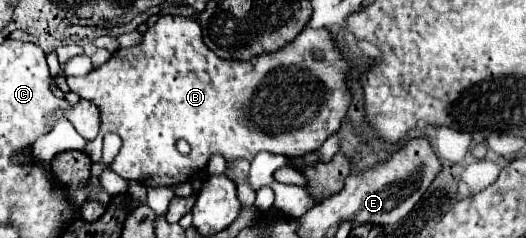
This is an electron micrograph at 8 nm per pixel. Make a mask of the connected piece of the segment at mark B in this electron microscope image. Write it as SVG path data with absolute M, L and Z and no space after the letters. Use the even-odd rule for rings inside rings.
M161 16L151 28L147 28L147 32L143 34L143 40L137 46L133 46L129 50L121 50L121 52L117 52L117 56L113 52L111 58L103 66L91 70L83 78L67 78L67 84L69 84L71 92L77 92L81 98L91 100L93 104L97 104L97 108L101 112L101 130L99 130L99 136L93 142L87 142L87 146L85 146L85 152L91 156L93 162L97 162L101 158L103 136L107 132L115 132L115 134L121 136L123 146L121 146L119 154L115 156L113 164L109 166L109 170L117 172L125 180L135 180L135 182L139 182L143 186L153 186L153 188L157 188L157 186L169 186L169 188L173 188L173 186L177 186L181 182L187 182L197 172L205 170L205 166L209 164L209 160L211 160L213 154L221 154L227 162L235 162L235 160L249 160L251 162L253 156L257 152L263 152L263 150L265 152L273 152L273 154L283 154L287 158L299 158L299 156L305 156L305 154L317 150L331 134L335 134L341 128L341 120L345 118L345 112L349 108L351 96L349 96L347 86L345 86L347 70L349 70L349 66L345 64L345 60L337 52L333 40L331 40L331 34L327 30L323 30L323 28L321 30L313 30L313 28L305 26L301 30L301 34L293 42L289 42L287 46L283 46L277 52L267 52L267 54L255 56L255 58L251 58L247 62L227 62L225 58L219 58L213 50L209 50L203 44L203 40L201 40L201 28L199 28L199 24L193 18L187 18L187 16ZM177 140L187 140L189 146L191 146L191 152L189 154L181 154L177 150L177 146L175 146Z

